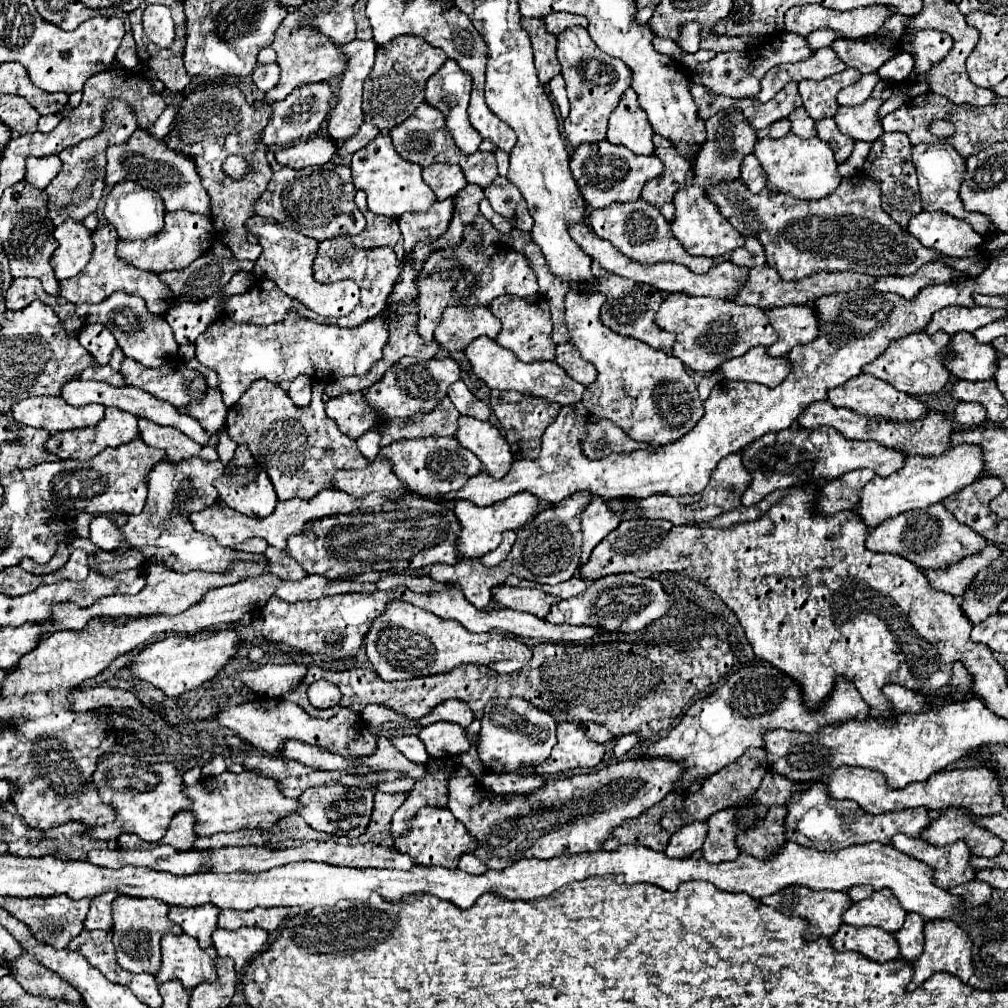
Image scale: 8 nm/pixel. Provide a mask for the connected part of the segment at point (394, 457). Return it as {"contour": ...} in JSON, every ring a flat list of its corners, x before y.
{"contour":[[421,438,421,440,399,440,391,446,383,448,379,452,381,456,389,458,393,462,395,476,413,492,419,496,425,496,429,500,441,498,441,494,459,490,473,474,479,474,483,470,481,460,459,446,455,438]]}

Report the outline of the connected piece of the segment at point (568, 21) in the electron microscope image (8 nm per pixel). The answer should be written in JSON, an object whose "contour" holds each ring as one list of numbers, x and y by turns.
{"contour":[[553,12,553,14,545,16,543,20,545,20,547,30,553,32,553,34,559,34,559,32,563,32,569,26,583,26,583,28,587,26,587,18,585,16,569,14,569,12]]}

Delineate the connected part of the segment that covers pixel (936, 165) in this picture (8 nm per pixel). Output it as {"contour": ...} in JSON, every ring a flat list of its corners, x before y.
{"contour":[[947,142,943,144,919,144,913,146,913,164,917,168,917,178,919,178,919,190,921,190,921,202,925,210,941,210,947,212,955,218,961,218,973,226,977,234,983,238,991,238,997,234,997,228,983,216,983,214,971,214,965,210,961,198,959,198,959,186,963,182,965,174,965,158]]}

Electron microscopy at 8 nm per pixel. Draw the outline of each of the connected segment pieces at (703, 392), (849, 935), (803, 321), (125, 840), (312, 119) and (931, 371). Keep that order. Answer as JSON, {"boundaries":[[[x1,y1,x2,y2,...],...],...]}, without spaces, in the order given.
{"boundaries":[[[717,370,717,372,711,372,711,374,705,374,705,376,699,380,699,384,697,384,701,400,707,400,711,388,713,388,717,382,721,382,721,380,723,380,723,378,721,378,721,372,719,372,719,370]],[[843,924,835,936,831,936,833,948,837,952,853,950,863,954,873,962,887,962,899,956,899,946,895,934,875,926,849,926]],[[813,304,767,308,769,322,779,334,779,340,767,348,771,356,785,356,797,344,809,344,819,334,819,316]],[[121,834,117,839,118,847,121,850,134,850,138,848,147,848,145,842,141,842,136,834]],[[313,82,309,86,299,86,297,90,293,90,293,94,289,94,289,98,285,98,281,102,273,102,271,104,273,114,271,114,269,122,267,122,263,142,267,146,271,146,271,144,289,146,295,140,313,138,315,132,321,128,323,120,329,116,331,98,333,98,333,90,331,90,329,82]],[[913,332,913,334,907,334,905,338,893,340,879,358,875,358,873,362,869,362,863,368,863,372,871,374,879,380,889,382,897,390,907,392,911,396,941,392,947,386,949,376,951,376,951,372,947,368,947,362,953,356,953,354,949,354,949,342,951,342,951,336,945,332,937,332,937,334]]]}

